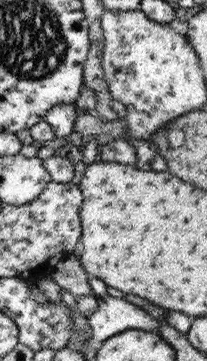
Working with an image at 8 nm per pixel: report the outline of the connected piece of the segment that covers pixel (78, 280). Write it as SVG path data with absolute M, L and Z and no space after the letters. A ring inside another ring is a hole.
M72 253L55 264L53 273L50 276L60 288L70 292L74 298L94 296L87 281L88 275L81 267L80 259L76 259Z

